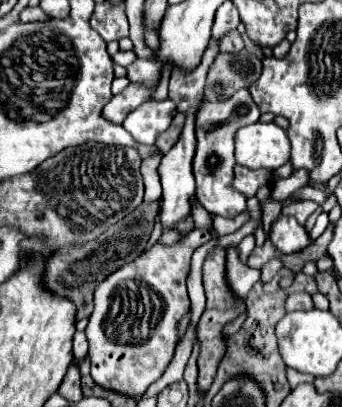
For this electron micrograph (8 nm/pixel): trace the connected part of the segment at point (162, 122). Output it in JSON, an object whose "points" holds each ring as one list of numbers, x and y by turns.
{"points":[[146,101,142,103,128,119,124,121,124,129,138,141,146,145,154,145,156,137,170,127,172,117,176,115,176,105,166,101]]}

